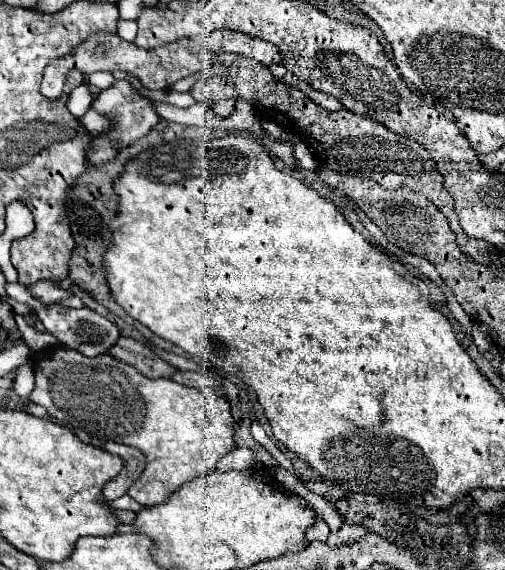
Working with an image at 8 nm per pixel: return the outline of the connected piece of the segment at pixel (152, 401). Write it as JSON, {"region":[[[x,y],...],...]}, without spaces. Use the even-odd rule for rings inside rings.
{"region":[[[48,347],[42,351],[34,351],[30,359],[36,377],[36,385],[28,395],[32,403],[44,407],[48,415],[62,425],[82,429],[98,439],[132,445],[144,453],[146,467],[138,481],[128,489],[128,495],[144,507],[164,503],[186,481],[214,471],[216,463],[236,447],[236,423],[230,415],[230,403],[216,393],[202,393],[194,387],[184,387],[172,379],[146,379],[144,375],[134,371],[134,367],[116,361],[114,357],[100,355],[98,359],[86,359],[78,355],[78,351],[70,351],[66,347]]]}

